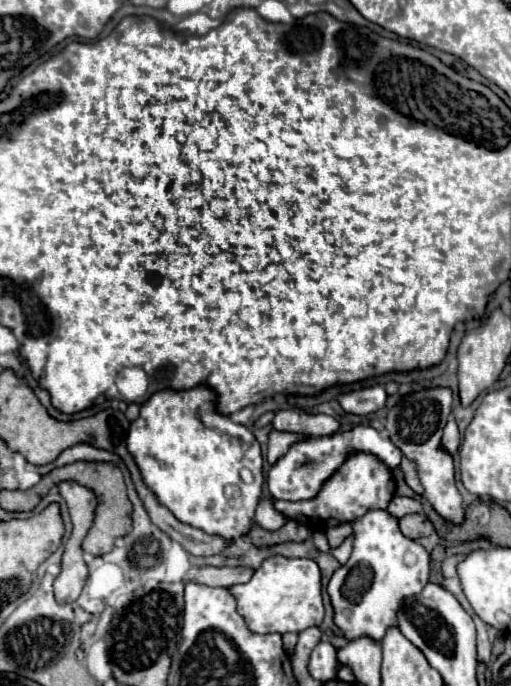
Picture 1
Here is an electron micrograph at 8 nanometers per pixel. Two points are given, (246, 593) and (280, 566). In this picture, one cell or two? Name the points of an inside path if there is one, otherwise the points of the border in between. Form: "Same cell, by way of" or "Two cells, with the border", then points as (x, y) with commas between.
Same cell, by way of (260, 596)

